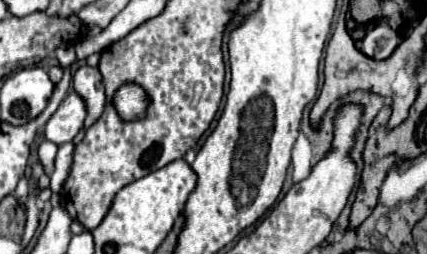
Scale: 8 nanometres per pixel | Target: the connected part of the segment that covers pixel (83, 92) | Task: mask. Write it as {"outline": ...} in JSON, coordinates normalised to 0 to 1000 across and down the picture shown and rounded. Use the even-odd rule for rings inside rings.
{"outline":[[[197,252],[173,283],[169,323],[173,323],[178,362],[187,362],[187,378],[197,378],[197,394],[206,409],[206,457],[201,457],[197,504],[211,504],[234,465],[234,449],[244,441],[244,417],[248,417],[239,291],[230,268]]]}

